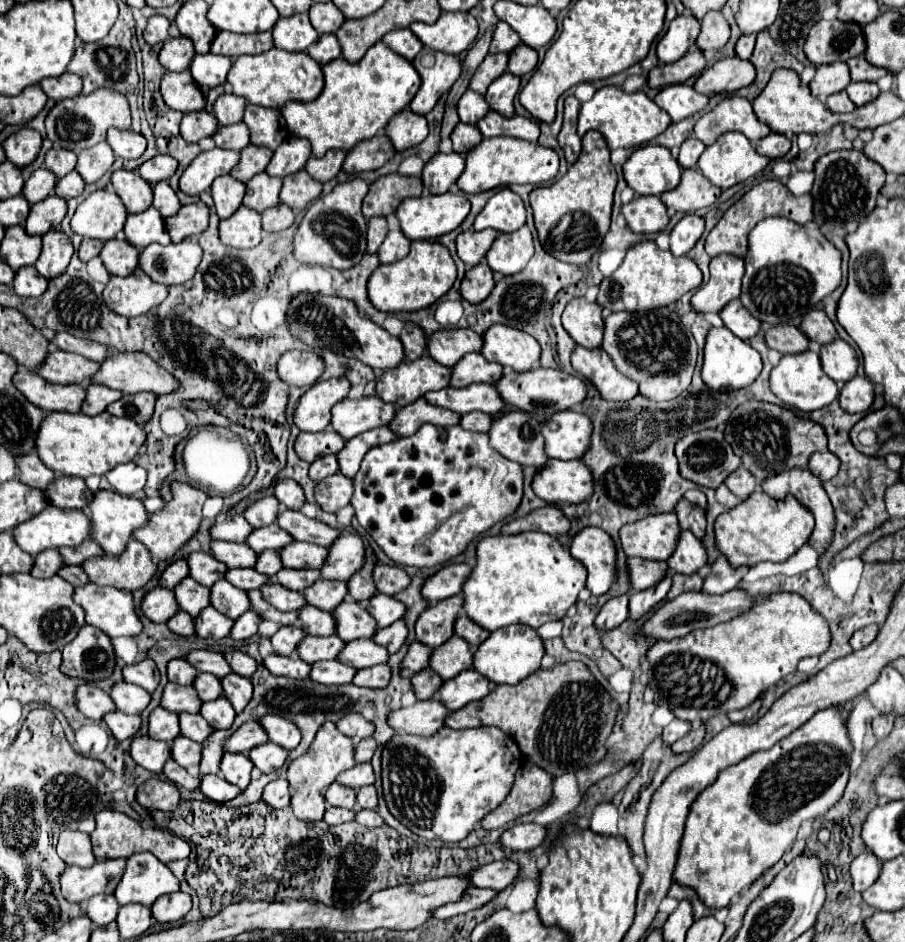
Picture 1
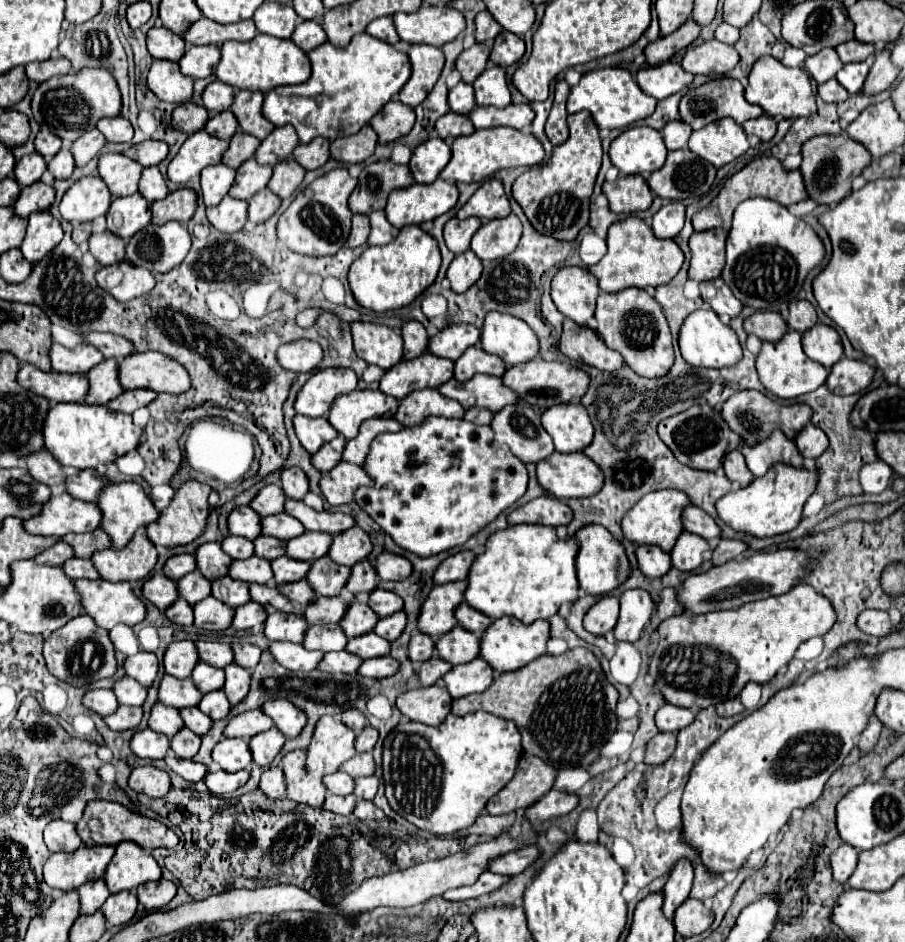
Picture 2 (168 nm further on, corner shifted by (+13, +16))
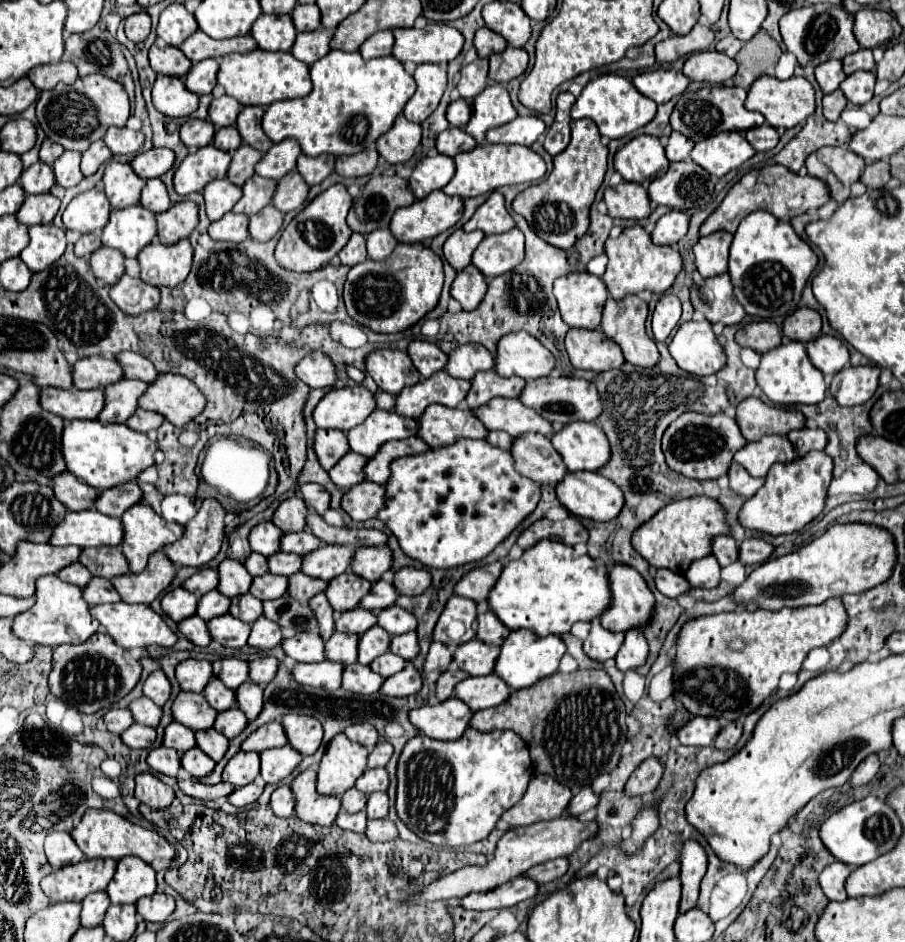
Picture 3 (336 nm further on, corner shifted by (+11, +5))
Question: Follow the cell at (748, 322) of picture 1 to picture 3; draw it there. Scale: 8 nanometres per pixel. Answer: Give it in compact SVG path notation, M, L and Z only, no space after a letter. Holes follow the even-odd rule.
M722 273L710 279L702 279L690 287L690 303L694 311L702 313L710 323L738 325L746 311L732 293L730 275Z

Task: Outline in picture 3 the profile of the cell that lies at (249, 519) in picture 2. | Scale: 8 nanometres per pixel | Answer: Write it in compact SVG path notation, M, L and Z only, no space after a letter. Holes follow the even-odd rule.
M260 523L250 531L250 547L256 553L262 553L264 557L270 557L280 551L280 539L284 531L278 529L274 523Z

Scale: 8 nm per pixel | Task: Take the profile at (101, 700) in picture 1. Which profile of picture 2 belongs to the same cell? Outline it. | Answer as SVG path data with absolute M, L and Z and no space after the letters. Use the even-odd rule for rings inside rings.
M96 688L96 690L86 690L82 704L94 712L98 712L100 716L108 716L110 712L114 712L114 708L118 708L118 700L114 696L112 690L108 688Z

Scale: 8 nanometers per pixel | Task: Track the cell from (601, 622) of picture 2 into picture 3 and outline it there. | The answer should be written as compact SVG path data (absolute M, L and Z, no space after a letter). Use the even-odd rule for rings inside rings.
M594 621L588 637L584 639L584 653L594 661L604 663L616 657L622 641L624 641L624 635L612 635L612 631L610 633L604 631L604 627L598 621Z

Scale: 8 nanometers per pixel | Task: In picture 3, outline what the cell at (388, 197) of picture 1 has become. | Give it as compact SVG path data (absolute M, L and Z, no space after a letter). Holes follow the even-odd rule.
M372 177L354 201L354 213L348 215L348 225L352 231L368 235L376 229L388 227L394 211L398 207L408 207L414 203L414 195L408 181L394 177Z

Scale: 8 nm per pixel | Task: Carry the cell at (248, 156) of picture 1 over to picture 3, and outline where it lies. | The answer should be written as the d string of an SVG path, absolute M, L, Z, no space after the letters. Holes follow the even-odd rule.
M242 145L240 149L234 151L232 155L232 163L230 163L230 169L228 169L228 179L242 187L246 183L246 179L250 179L254 175L254 165L262 159L262 153L248 147L248 145Z

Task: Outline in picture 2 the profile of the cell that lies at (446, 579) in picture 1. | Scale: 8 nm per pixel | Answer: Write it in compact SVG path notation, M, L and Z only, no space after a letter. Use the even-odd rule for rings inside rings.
M460 550L452 556L448 556L436 570L434 570L434 584L446 584L446 582L456 582L456 580L466 580L468 568L474 562L474 552L472 550Z

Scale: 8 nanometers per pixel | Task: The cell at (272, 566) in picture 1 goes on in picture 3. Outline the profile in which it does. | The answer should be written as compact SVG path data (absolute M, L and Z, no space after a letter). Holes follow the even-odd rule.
M276 553L272 557L268 557L268 565L270 565L270 571L276 573L276 575L294 575L302 569L302 557L300 555L294 555L294 553Z

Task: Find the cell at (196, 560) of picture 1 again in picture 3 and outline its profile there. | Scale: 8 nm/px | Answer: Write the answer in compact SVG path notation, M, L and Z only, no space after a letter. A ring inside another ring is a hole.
M224 559L218 567L218 573L220 573L218 591L228 597L240 597L248 593L254 579L240 561L232 561L232 559Z

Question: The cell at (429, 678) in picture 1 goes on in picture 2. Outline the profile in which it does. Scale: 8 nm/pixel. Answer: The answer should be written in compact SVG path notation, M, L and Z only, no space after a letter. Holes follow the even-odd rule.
M434 654L430 660L422 662L422 666L420 666L420 670L418 670L416 674L418 674L422 686L432 686L432 684L436 684L450 668L452 668L450 664L442 662L442 660Z

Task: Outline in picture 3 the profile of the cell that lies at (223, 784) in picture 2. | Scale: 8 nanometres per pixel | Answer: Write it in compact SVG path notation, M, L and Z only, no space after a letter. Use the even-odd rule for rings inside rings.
M250 783L250 785L244 785L240 789L236 789L232 795L228 795L228 801L234 805L234 807L246 807L250 803L254 803L264 791L264 785L256 785L256 783Z

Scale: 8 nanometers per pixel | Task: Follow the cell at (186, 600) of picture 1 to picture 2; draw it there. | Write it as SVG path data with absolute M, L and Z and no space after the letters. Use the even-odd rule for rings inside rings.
M198 570L188 572L180 580L176 580L176 588L178 588L178 596L192 606L198 600L204 600L206 596L210 596L210 580L206 580Z

